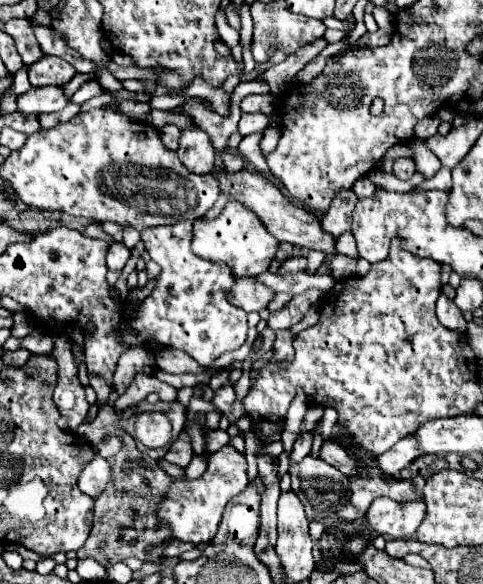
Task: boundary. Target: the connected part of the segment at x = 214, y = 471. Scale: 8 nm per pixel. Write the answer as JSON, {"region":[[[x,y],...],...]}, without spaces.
{"region":[[[231,445],[221,447],[209,455],[207,471],[199,479],[173,479],[171,487],[165,491],[163,501],[157,509],[157,519],[171,527],[171,533],[179,541],[193,545],[209,543],[217,533],[217,517],[225,505],[248,486],[247,461]]]}

